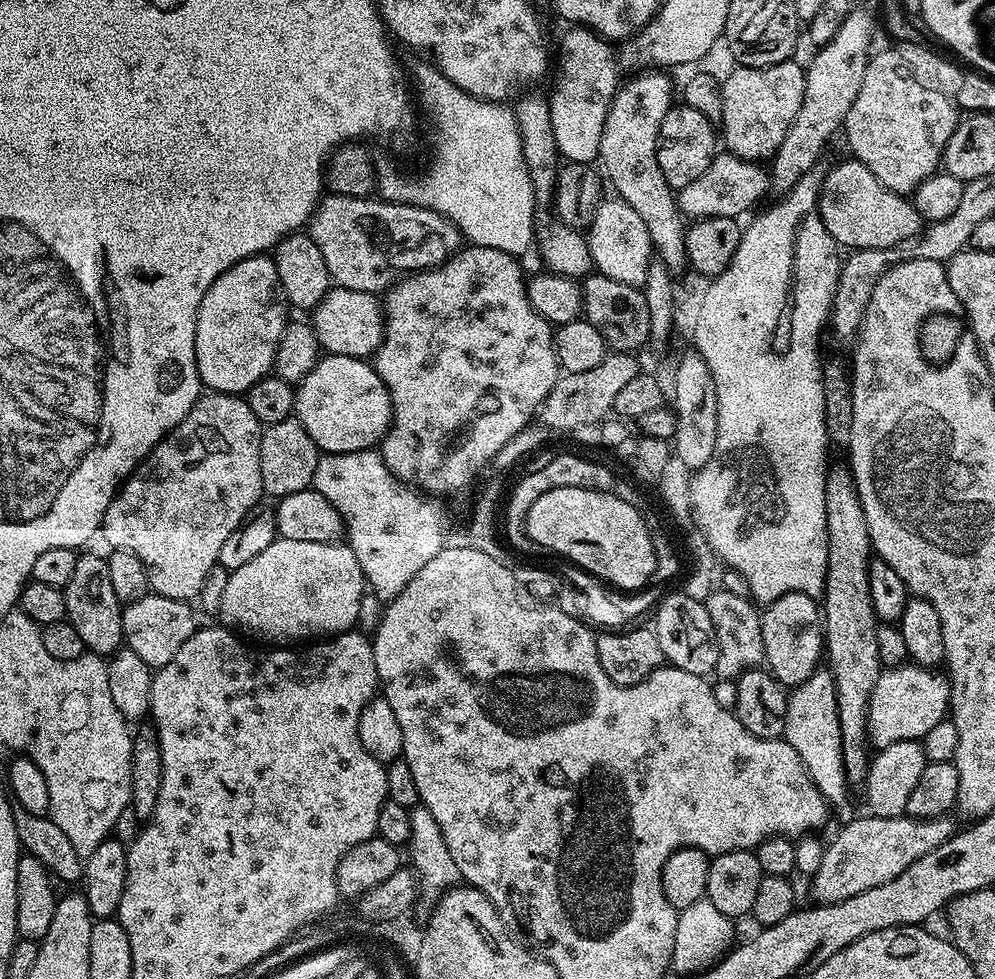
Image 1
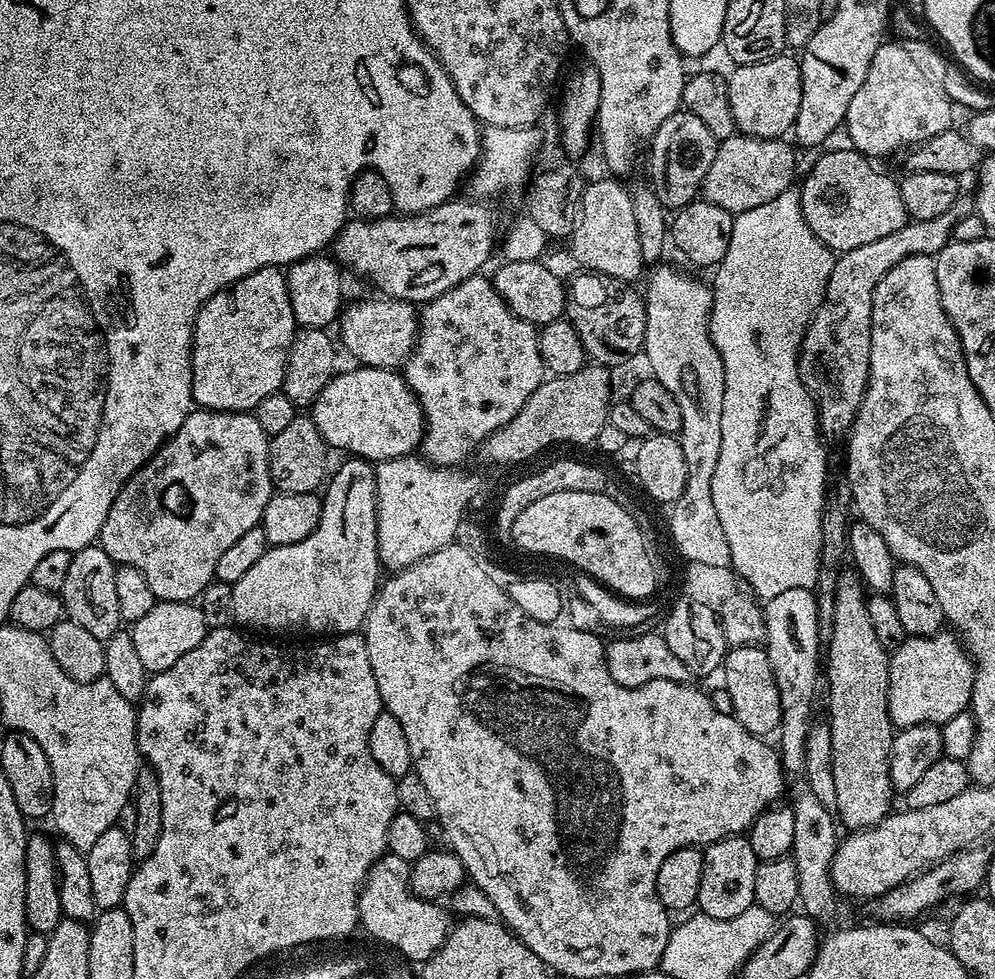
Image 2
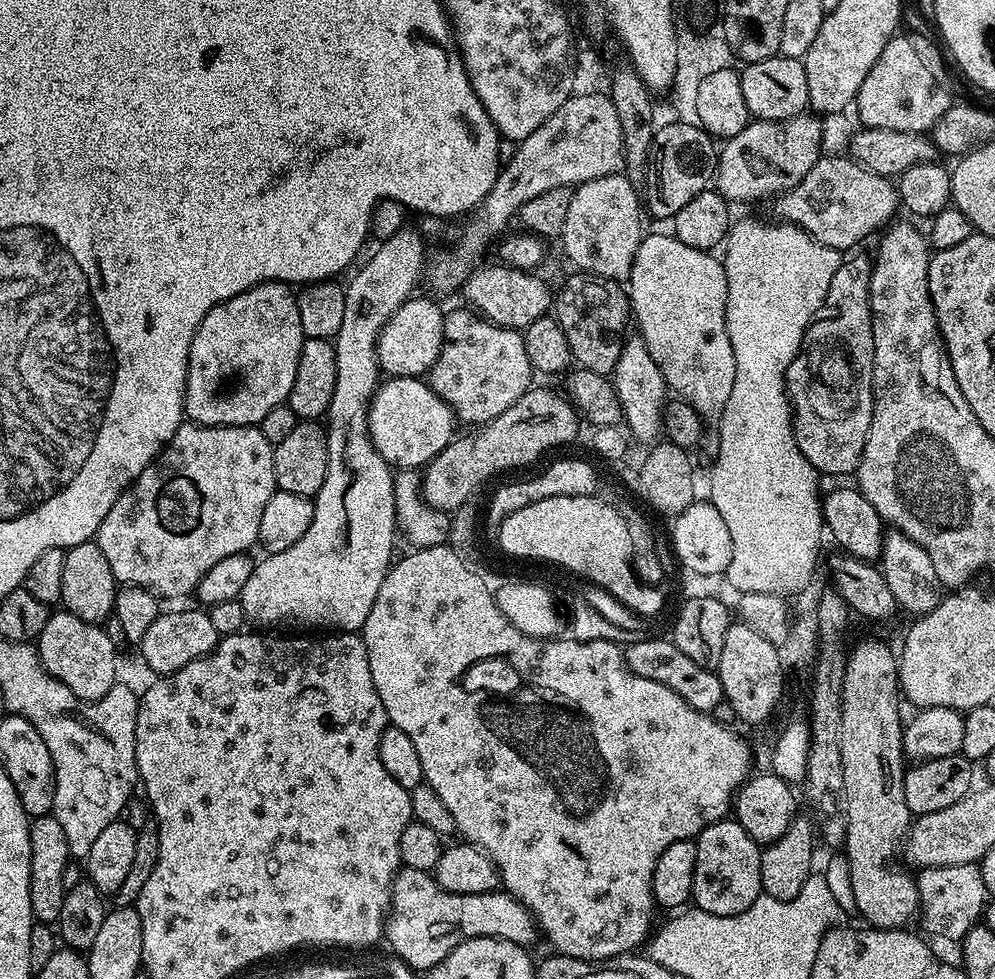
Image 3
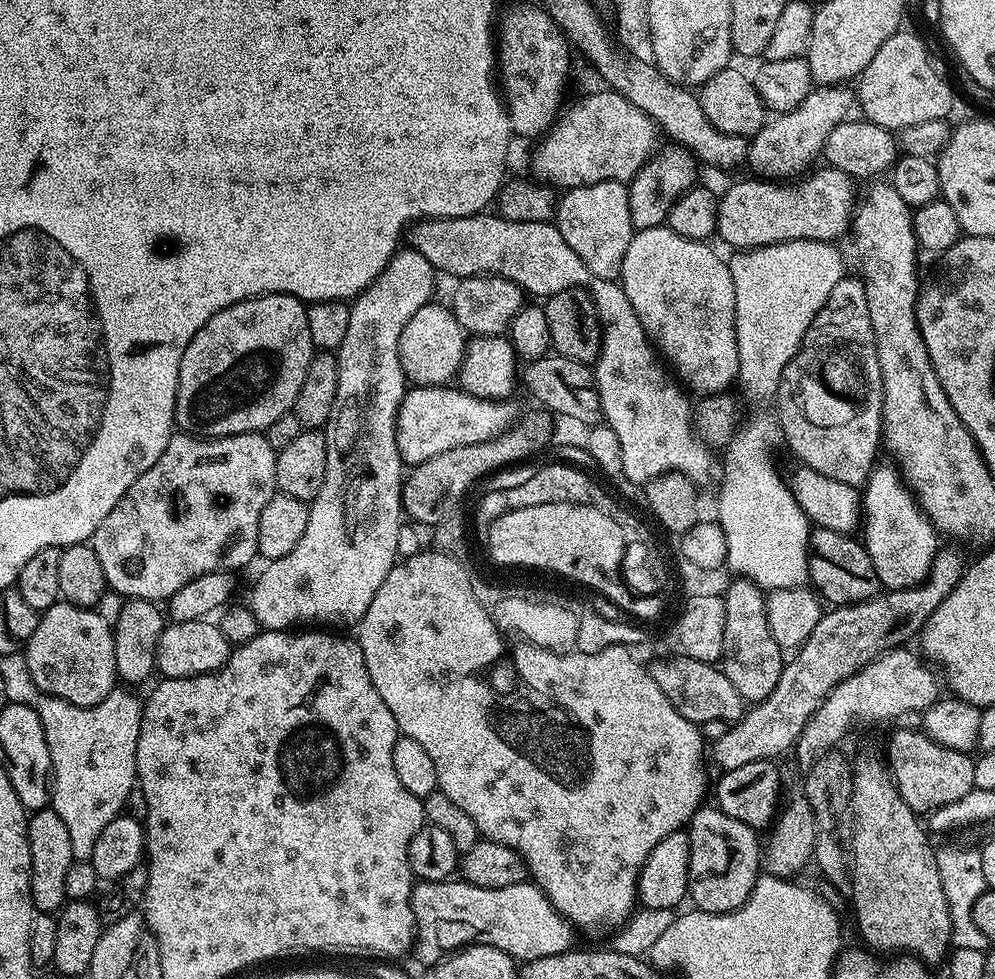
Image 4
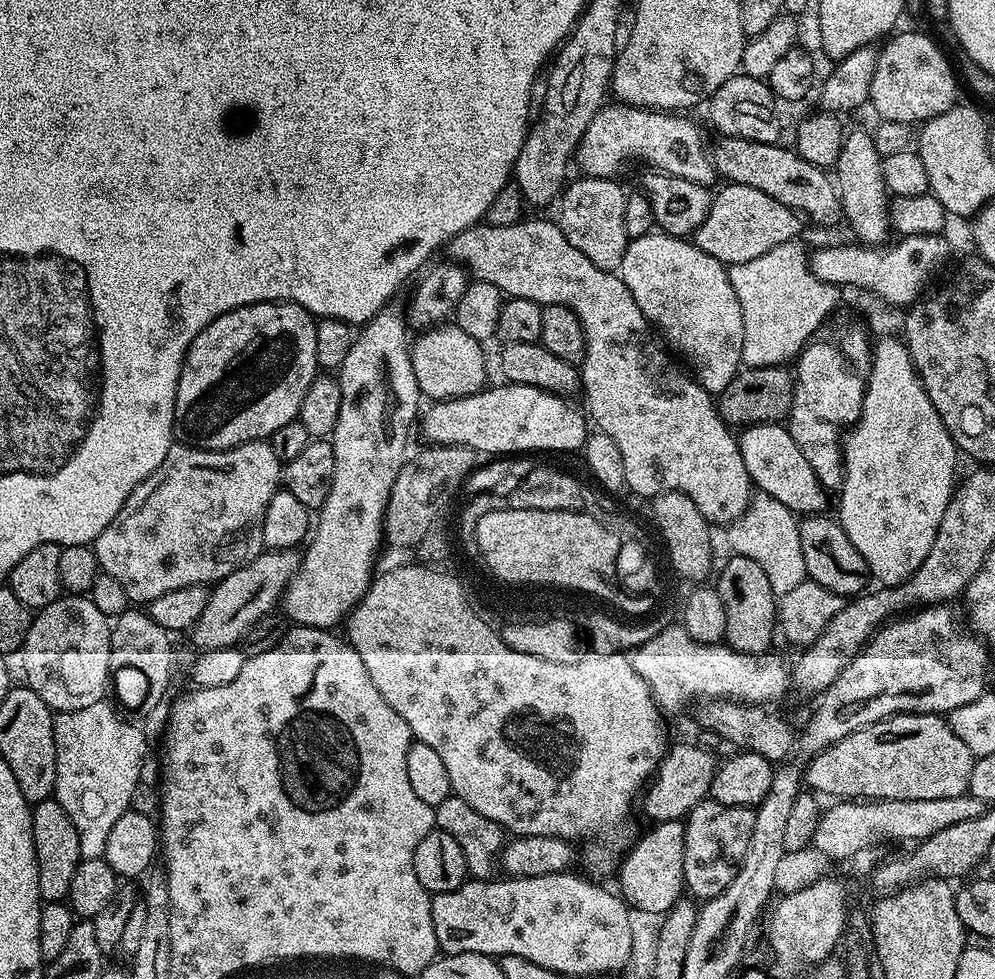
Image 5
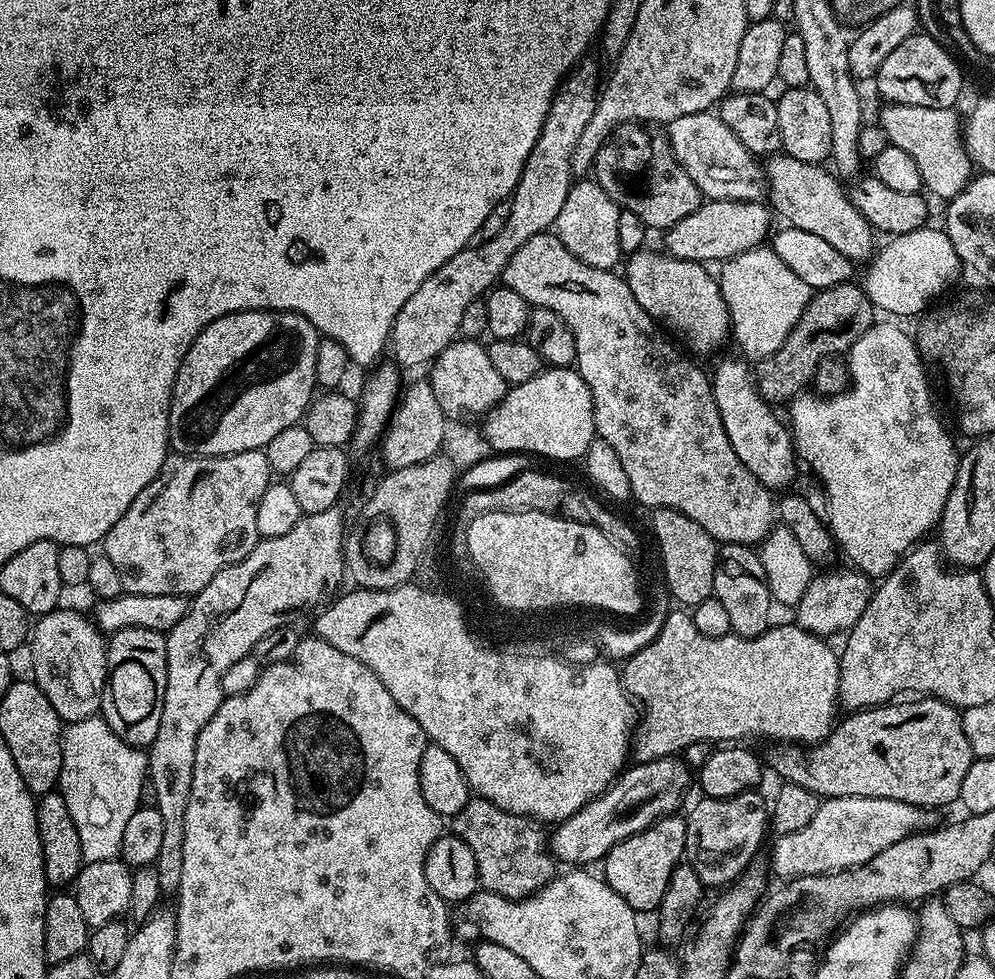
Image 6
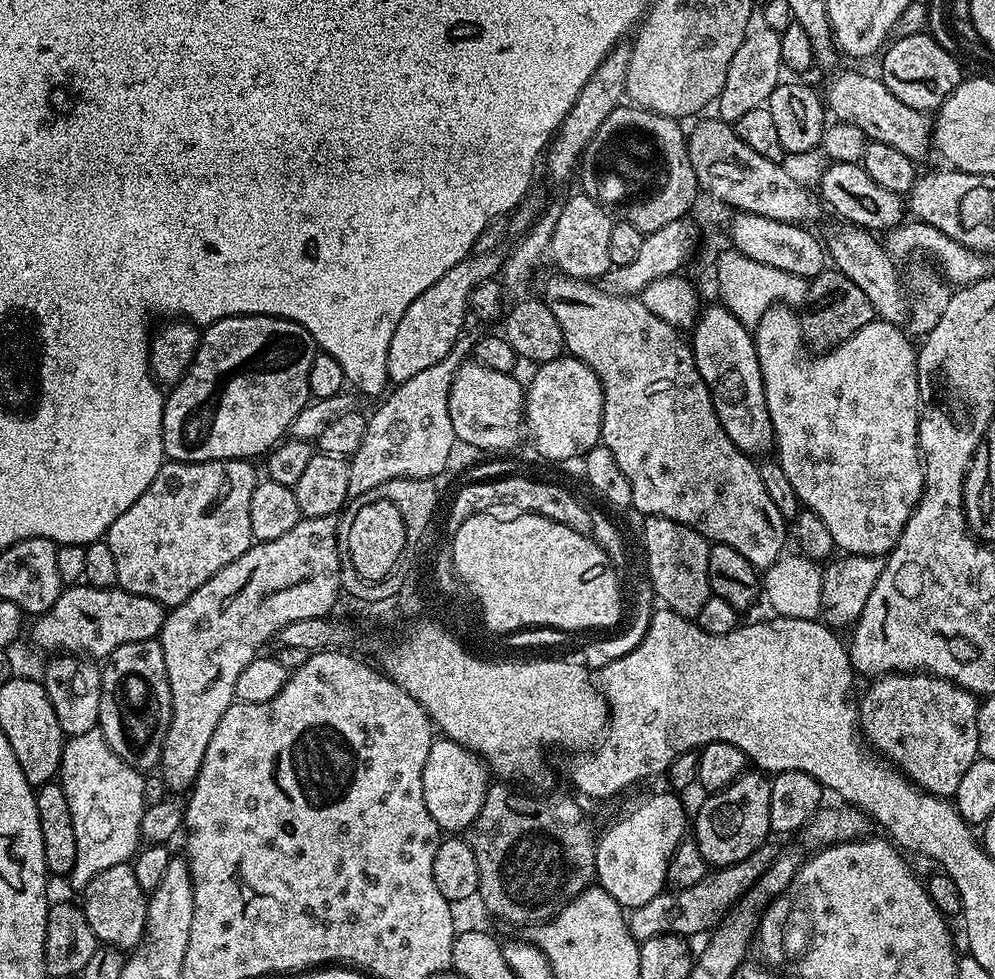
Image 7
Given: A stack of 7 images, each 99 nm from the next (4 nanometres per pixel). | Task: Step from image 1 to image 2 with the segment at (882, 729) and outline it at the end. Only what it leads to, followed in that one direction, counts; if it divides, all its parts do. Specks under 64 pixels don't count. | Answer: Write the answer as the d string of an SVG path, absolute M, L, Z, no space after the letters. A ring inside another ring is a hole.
M952 630L932 636L909 636L888 657L888 713L897 729L935 724L943 726L972 703L976 666Z

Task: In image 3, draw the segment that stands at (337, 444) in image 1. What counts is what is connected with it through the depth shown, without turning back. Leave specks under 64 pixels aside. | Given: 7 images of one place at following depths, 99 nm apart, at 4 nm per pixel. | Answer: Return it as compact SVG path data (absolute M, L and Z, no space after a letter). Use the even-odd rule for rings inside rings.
M393 376L381 383L372 399L369 432L378 454L382 454L384 461L391 464L393 469L420 470L454 439L458 421L448 403L423 379Z

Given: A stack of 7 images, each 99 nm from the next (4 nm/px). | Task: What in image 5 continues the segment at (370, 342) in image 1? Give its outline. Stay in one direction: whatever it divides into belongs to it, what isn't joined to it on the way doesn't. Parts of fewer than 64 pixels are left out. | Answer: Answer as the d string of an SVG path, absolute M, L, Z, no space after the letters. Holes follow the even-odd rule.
M454 322L437 324L435 328L421 331L417 336L420 337L417 340L415 337L410 344L414 378L418 382L421 393L429 401L472 396L485 387L488 360L484 357L485 345L481 341L466 334Z

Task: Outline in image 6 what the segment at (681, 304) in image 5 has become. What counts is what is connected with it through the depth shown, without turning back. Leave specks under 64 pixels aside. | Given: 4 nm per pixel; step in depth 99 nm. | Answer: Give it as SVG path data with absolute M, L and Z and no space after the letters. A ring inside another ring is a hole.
M648 251L634 252L627 257L626 279L634 298L638 298L638 306L642 306L642 310L646 310L646 314L650 314L657 325L667 329L677 341L684 340L685 349L718 351L724 339L727 341L730 336L728 306L720 293L719 279L713 273L711 276L704 264L670 256L663 251Z

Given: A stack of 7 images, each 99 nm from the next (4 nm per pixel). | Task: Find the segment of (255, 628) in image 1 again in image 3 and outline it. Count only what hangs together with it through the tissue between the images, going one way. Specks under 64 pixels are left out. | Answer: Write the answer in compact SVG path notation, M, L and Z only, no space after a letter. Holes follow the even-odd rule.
M405 226L399 228L394 235L385 240L379 241L376 253L365 262L361 263L355 269L356 277L344 288L344 297L346 298L346 311L342 317L342 326L338 326L338 334L334 338L336 346L336 385L334 386L334 398L330 402L326 413L326 431L328 433L328 469L326 470L326 482L322 482L322 486L316 491L314 497L314 518L310 522L310 530L306 530L306 534L302 534L302 538L298 538L298 542L294 542L294 546L290 546L290 550L282 550L265 555L264 561L257 563L253 567L246 586L242 586L242 594L239 600L242 602L242 610L247 619L254 622L264 630L288 630L284 628L296 628L292 630L304 630L300 628L324 628L320 630L331 630L333 633L350 632L359 633L363 629L366 618L370 614L370 606L374 606L374 598L378 598L378 590L382 586L382 582L386 578L388 569L394 563L394 555L392 556L392 547L396 544L396 532L398 536L398 525L396 522L396 503L394 502L394 469L382 458L382 454L378 454L378 450L372 441L372 435L369 432L369 409L373 397L376 395L377 388L382 383L382 373L380 370L380 362L376 358L376 343L380 337L381 330L388 325L392 315L407 300L412 299L416 288L422 284L422 277L426 272L426 263L424 264L424 243L425 237L421 235L415 227Z

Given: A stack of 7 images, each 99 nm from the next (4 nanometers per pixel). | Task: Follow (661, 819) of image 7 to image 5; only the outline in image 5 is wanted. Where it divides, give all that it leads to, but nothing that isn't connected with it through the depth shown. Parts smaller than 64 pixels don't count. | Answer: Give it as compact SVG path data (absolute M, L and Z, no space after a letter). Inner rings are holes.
M667 820L652 829L623 853L618 864L619 895L629 909L637 913L649 912L659 917L670 911L685 895L684 886L684 825L678 820Z

